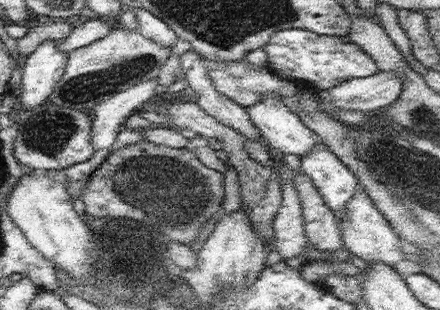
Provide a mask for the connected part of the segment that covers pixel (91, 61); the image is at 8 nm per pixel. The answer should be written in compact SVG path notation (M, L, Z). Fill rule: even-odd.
M113 28L104 38L68 55L65 73L53 88L48 102L91 113L92 108L108 100L116 91L156 80L171 51L170 46L162 46L139 31Z

